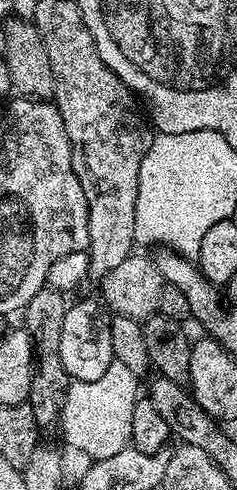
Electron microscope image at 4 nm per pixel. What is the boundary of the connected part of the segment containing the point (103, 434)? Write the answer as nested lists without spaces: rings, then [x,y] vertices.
[[[115,360],[95,381],[72,380],[68,384],[59,422],[59,430],[66,441],[93,461],[112,457],[127,447],[132,437],[133,409],[139,398],[137,383],[139,377]]]

